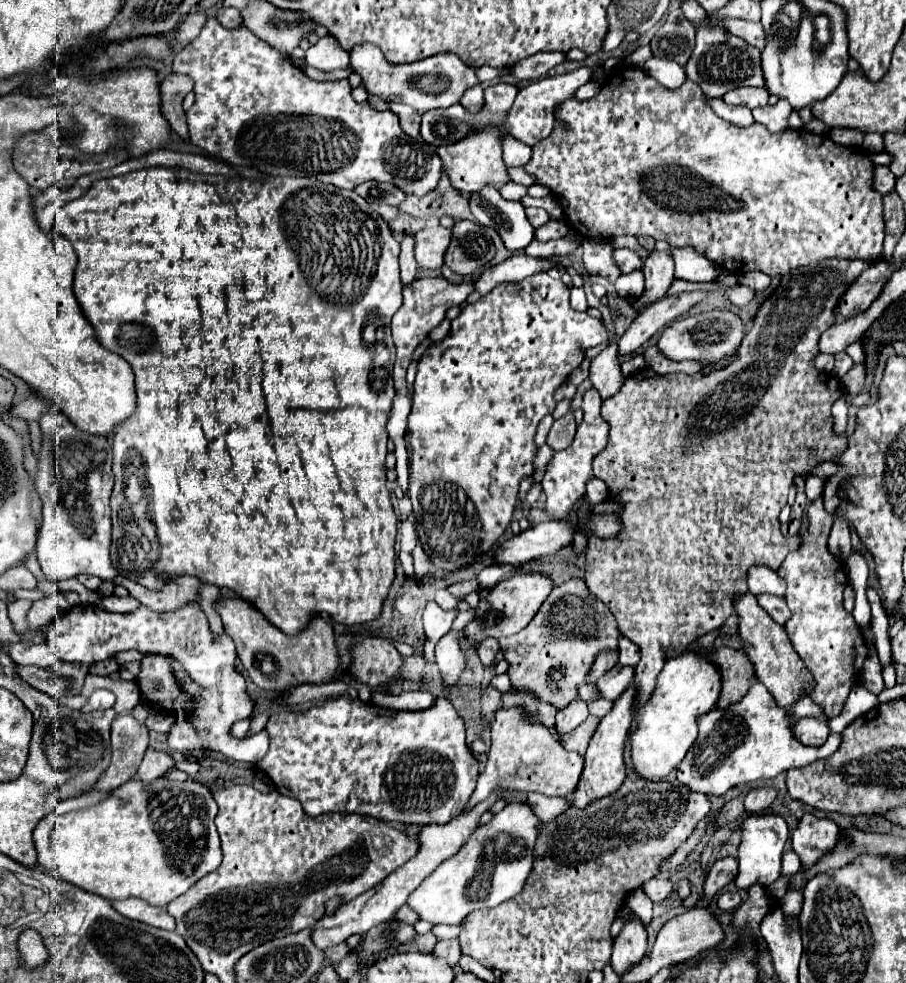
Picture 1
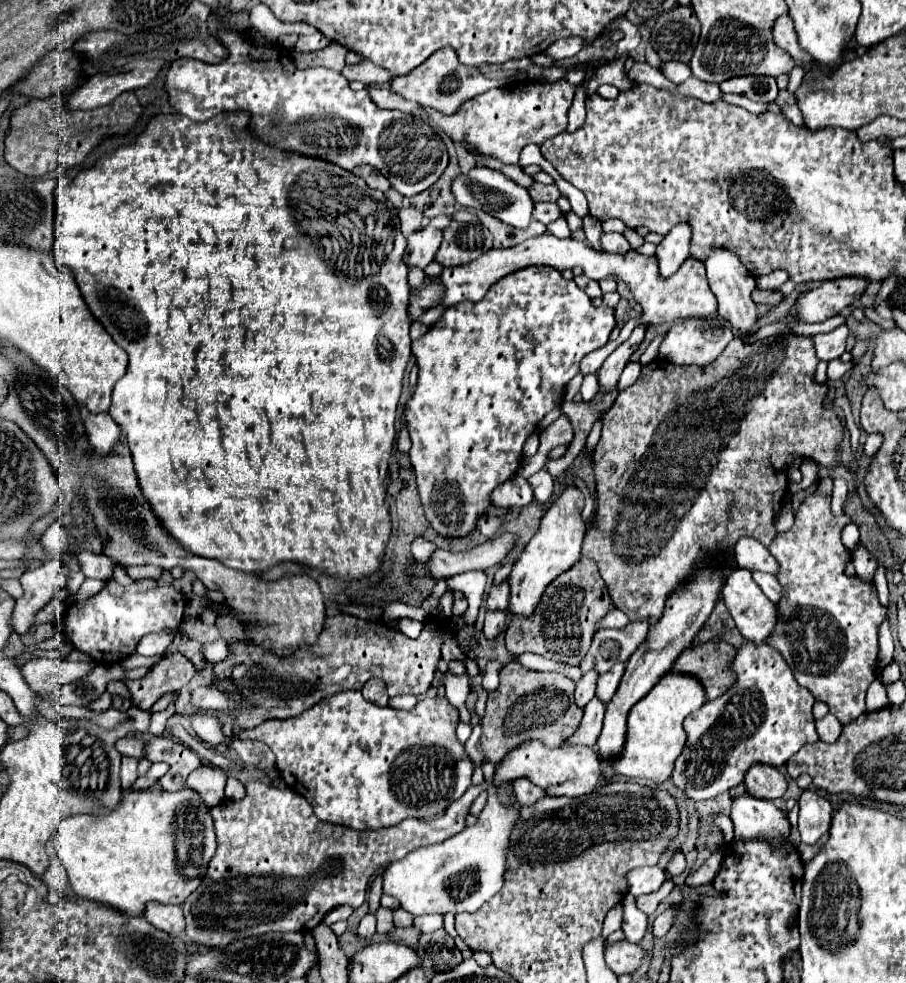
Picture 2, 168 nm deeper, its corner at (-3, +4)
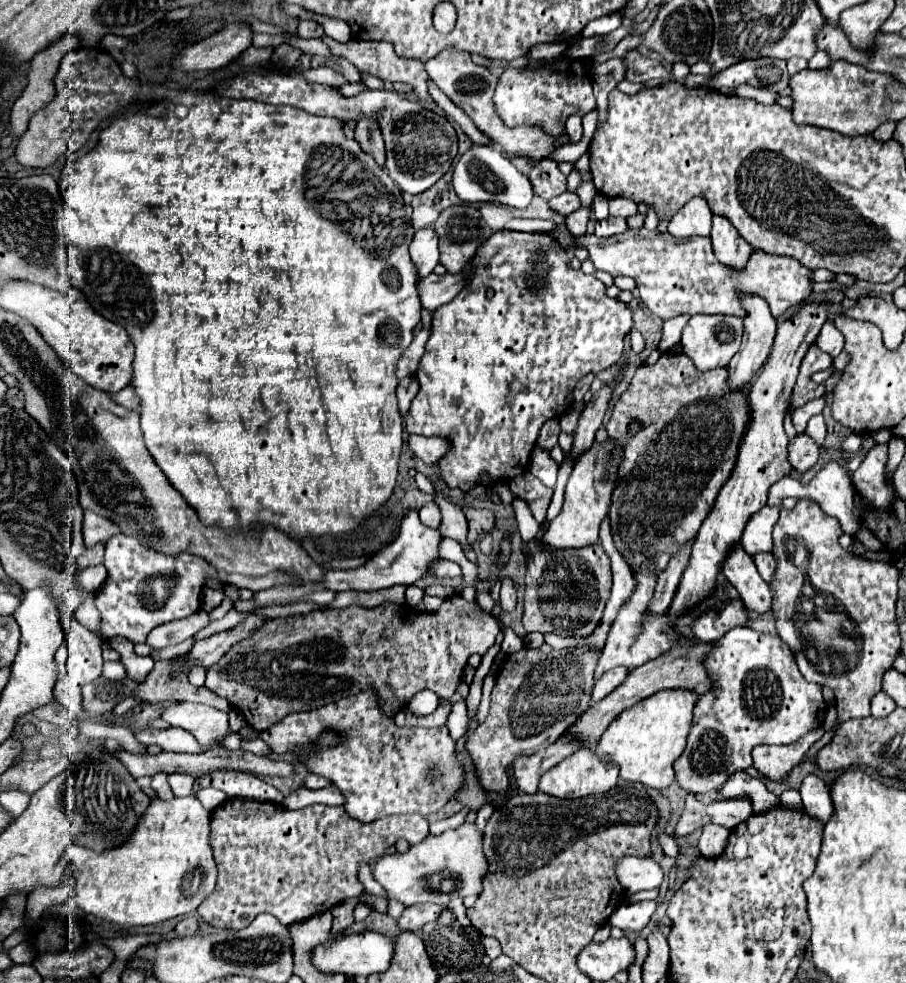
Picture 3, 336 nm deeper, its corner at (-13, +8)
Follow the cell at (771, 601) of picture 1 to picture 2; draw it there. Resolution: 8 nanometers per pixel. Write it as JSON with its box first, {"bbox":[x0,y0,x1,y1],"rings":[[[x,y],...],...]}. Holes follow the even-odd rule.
{"bbox":[752,571,782,603],"rings":[[[752,571],[752,577],[772,603],[778,603],[782,599],[782,587],[774,575],[766,575],[764,571]]]}

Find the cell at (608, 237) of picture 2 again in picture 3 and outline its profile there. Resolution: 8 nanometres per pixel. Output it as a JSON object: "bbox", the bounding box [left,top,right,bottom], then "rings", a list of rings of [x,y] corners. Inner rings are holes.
{"bbox":[596,217,628,237],"rings":[[[608,217],[600,223],[596,223],[596,235],[598,237],[612,237],[612,235],[622,235],[628,231],[628,223],[622,217]]]}

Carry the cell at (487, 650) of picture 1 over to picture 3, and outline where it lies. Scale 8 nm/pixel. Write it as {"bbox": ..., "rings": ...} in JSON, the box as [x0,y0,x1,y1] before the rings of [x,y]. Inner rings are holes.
{"bbox":[500,579,516,613],"rings":[[[510,579],[502,581],[502,589],[500,589],[500,605],[506,613],[512,613],[516,609],[516,589],[514,583]]]}

